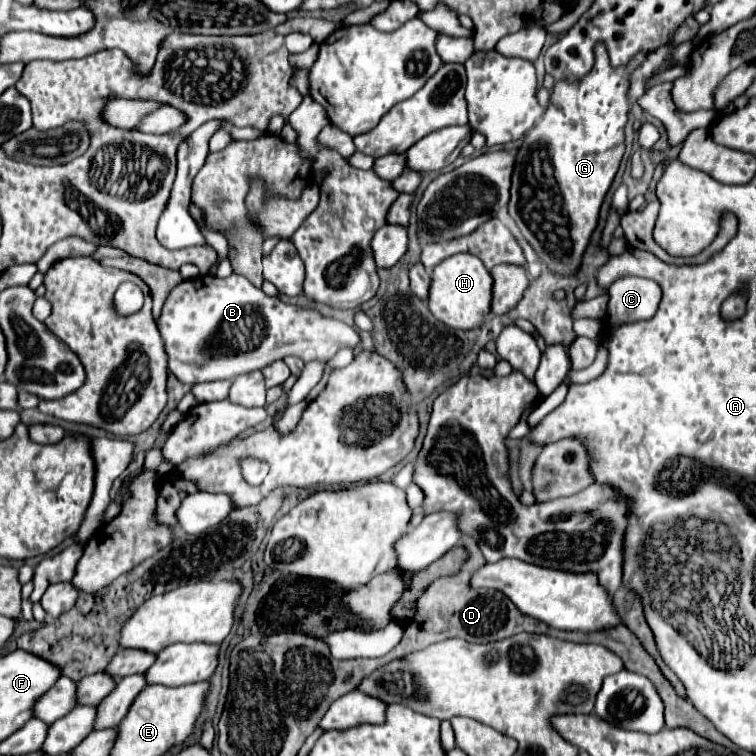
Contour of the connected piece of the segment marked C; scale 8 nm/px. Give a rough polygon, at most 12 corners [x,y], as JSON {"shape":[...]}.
{"shape":[[622,276],[608,288],[608,324],[648,320],[662,290]]}

